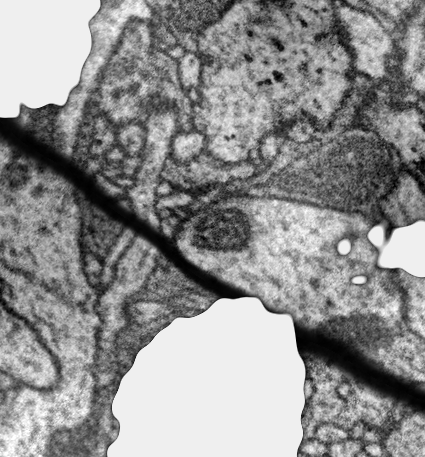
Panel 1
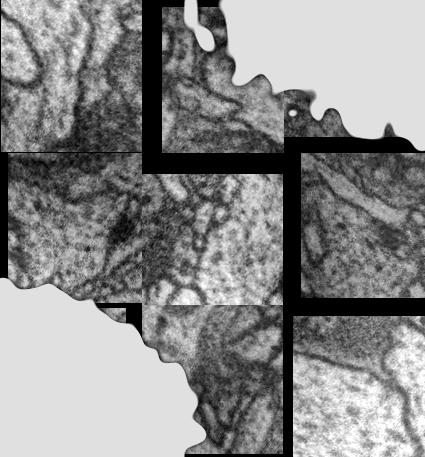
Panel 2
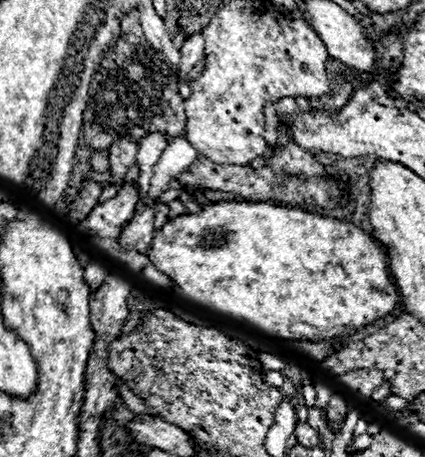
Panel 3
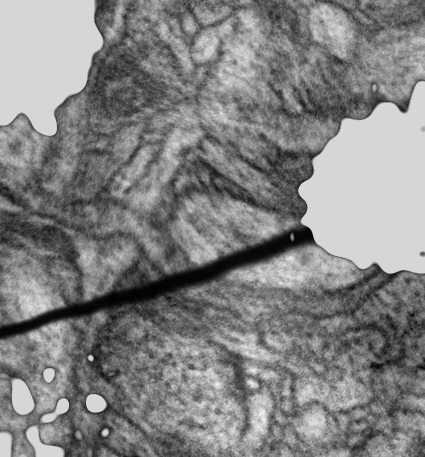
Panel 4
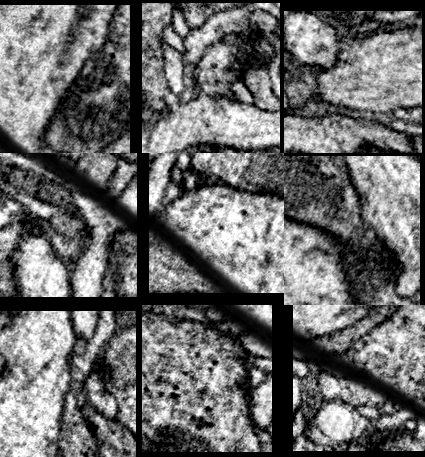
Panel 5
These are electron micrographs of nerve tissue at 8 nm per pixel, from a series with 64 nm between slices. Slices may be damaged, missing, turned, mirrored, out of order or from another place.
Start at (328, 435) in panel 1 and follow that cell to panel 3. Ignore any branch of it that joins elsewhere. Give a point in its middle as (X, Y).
(305, 435)

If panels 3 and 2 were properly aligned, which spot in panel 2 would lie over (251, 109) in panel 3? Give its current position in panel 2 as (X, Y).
(256, 270)

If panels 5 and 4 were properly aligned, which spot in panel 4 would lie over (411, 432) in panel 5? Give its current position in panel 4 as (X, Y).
(388, 439)

